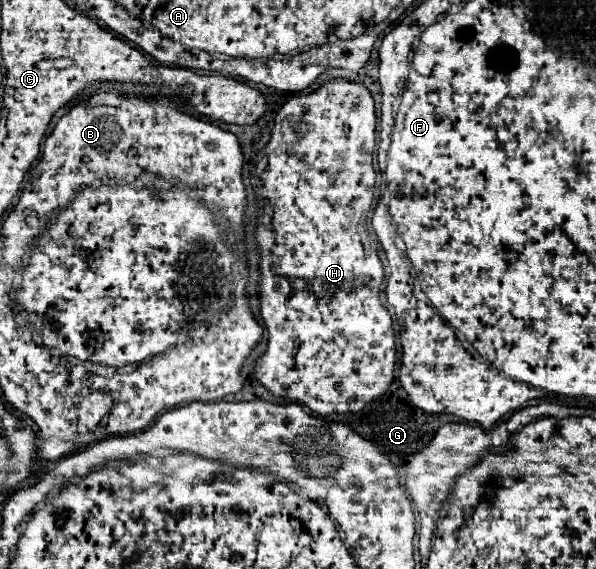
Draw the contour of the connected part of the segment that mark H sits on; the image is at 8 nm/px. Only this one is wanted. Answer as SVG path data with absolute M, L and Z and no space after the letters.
M332 80L318 88L318 92L312 92L308 96L292 96L276 114L272 140L266 145L269 153L266 153L267 165L261 178L263 187L260 190L260 198L268 197L273 209L272 232L263 230L260 222L256 226L256 240L262 248L262 284L260 284L260 314L264 318L264 324L268 328L268 348L266 354L256 362L256 378L262 386L266 386L274 396L282 396L290 402L302 404L310 408L316 414L330 414L330 412L360 412L368 402L382 396L392 380L394 380L394 364L396 364L396 340L394 340L394 328L390 312L380 302L380 284L384 280L384 268L378 258L376 250L376 238L368 232L368 214L372 206L374 196L374 166L372 166L372 152L376 144L376 112L374 112L374 100L366 86L346 80Z

